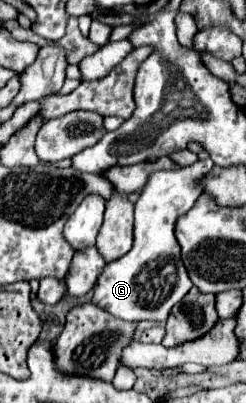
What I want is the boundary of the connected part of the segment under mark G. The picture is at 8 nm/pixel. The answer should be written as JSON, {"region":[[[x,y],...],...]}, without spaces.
{"region":[[[212,159],[196,161],[170,171],[154,171],[134,211],[134,247],[120,259],[108,263],[94,287],[92,303],[126,321],[156,319],[166,323],[170,309],[190,291],[192,281],[180,261],[180,245],[174,237],[176,219],[192,209],[202,195],[202,179],[214,167]]]}

